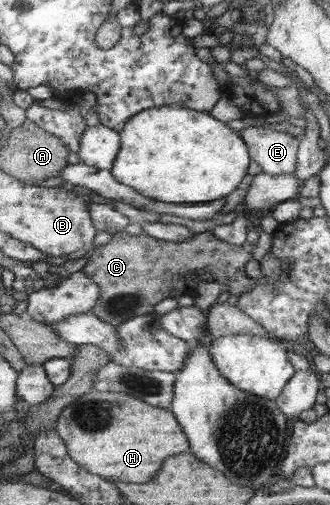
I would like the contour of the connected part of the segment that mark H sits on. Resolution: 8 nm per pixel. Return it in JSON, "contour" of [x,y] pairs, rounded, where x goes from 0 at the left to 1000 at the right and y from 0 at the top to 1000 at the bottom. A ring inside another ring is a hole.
{"contour":[[[258,778],[194,810],[167,850],[230,917],[327,952],[448,956],[509,905],[576,893],[567,857],[518,810],[479,810],[388,778]]]}

